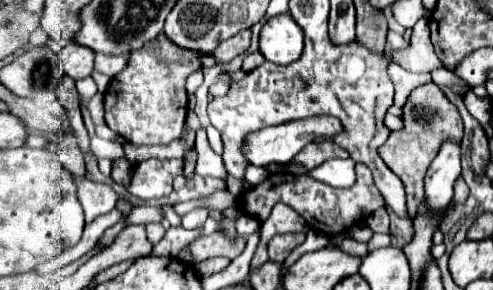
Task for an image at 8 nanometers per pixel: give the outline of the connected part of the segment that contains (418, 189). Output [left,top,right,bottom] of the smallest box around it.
[378,81,462,217]

